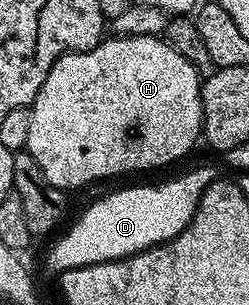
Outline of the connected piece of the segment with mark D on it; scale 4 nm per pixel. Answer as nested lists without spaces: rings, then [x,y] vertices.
[[[205,164],[202,168],[193,168],[186,176],[177,176],[174,180],[165,180],[162,184],[137,184],[134,188],[121,188],[118,192],[109,192],[98,198],[94,204],[89,204],[77,216],[77,221],[58,238],[49,252],[45,264],[54,274],[60,274],[88,264],[98,264],[108,260],[123,260],[133,256],[156,244],[165,244],[173,240],[189,225],[195,210],[199,206],[199,198],[203,198],[203,190],[211,186],[213,180],[218,179],[211,165]]]

